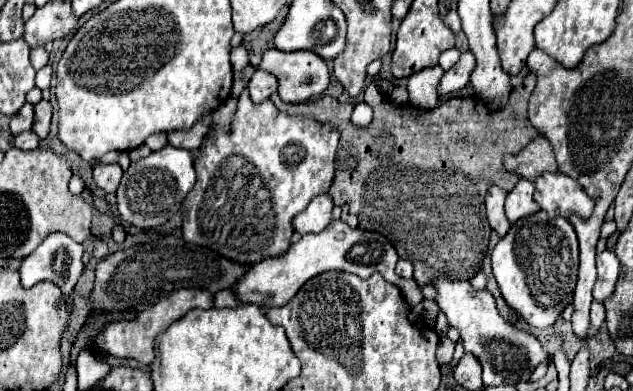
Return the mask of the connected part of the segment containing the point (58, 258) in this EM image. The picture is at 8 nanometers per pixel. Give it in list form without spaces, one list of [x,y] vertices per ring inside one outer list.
[[[54,232],[54,234],[46,236],[44,242],[30,256],[26,256],[22,260],[22,266],[20,266],[22,286],[30,288],[42,280],[52,280],[62,288],[64,296],[68,296],[70,290],[76,286],[78,278],[82,276],[82,270],[84,270],[82,254],[84,254],[84,246],[80,242],[74,242],[70,236],[64,236],[62,232]]]

